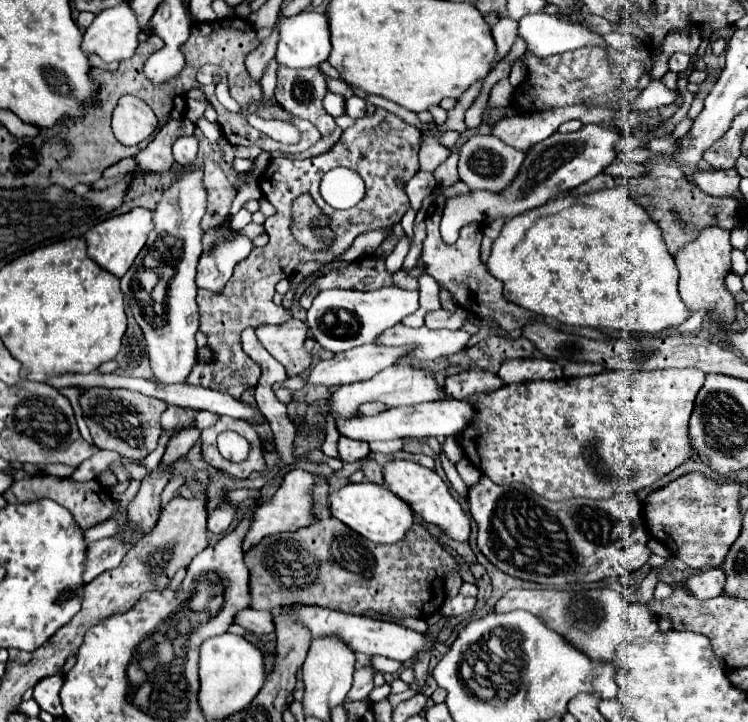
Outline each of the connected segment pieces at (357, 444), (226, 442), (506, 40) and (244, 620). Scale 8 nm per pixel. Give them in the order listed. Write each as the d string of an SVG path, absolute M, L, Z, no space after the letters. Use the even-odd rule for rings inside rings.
M340 436L340 438L338 438L338 454L340 454L342 464L356 462L356 460L364 458L368 452L370 452L370 448L368 448L368 444L362 442L362 440L350 440L350 438L346 438L346 436Z
M222 432L218 436L218 446L220 446L220 454L228 456L230 462L244 462L254 448L252 442L248 442L236 432Z
M500 18L494 26L492 26L492 36L496 42L496 58L494 58L494 66L510 52L510 48L514 46L516 38L518 38L518 22L510 20L510 18Z
M244 608L236 614L236 624L240 624L242 628L246 630L252 630L252 632L260 632L260 634L270 634L274 632L274 622L272 622L272 616L270 612L260 612L260 610L254 610L254 608Z

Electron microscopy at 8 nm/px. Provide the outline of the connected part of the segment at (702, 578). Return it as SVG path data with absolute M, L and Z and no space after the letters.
M722 566L698 572L686 580L686 588L694 596L698 596L700 600L708 600L712 596L718 596L724 590L724 584L726 584L726 574L724 574Z

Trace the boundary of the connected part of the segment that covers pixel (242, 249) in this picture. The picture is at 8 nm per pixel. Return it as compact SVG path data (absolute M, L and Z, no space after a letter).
M236 236L232 242L216 246L210 254L202 254L198 262L198 288L208 292L222 292L232 276L236 262L244 260L252 250L252 242L246 236Z

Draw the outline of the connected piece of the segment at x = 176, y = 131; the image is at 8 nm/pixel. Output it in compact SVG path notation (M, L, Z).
M170 120L166 126L160 128L160 132L154 136L154 140L136 154L136 160L142 164L142 172L164 172L170 170L174 158L172 158L172 144L180 136L190 136L194 132L194 124L184 120Z

